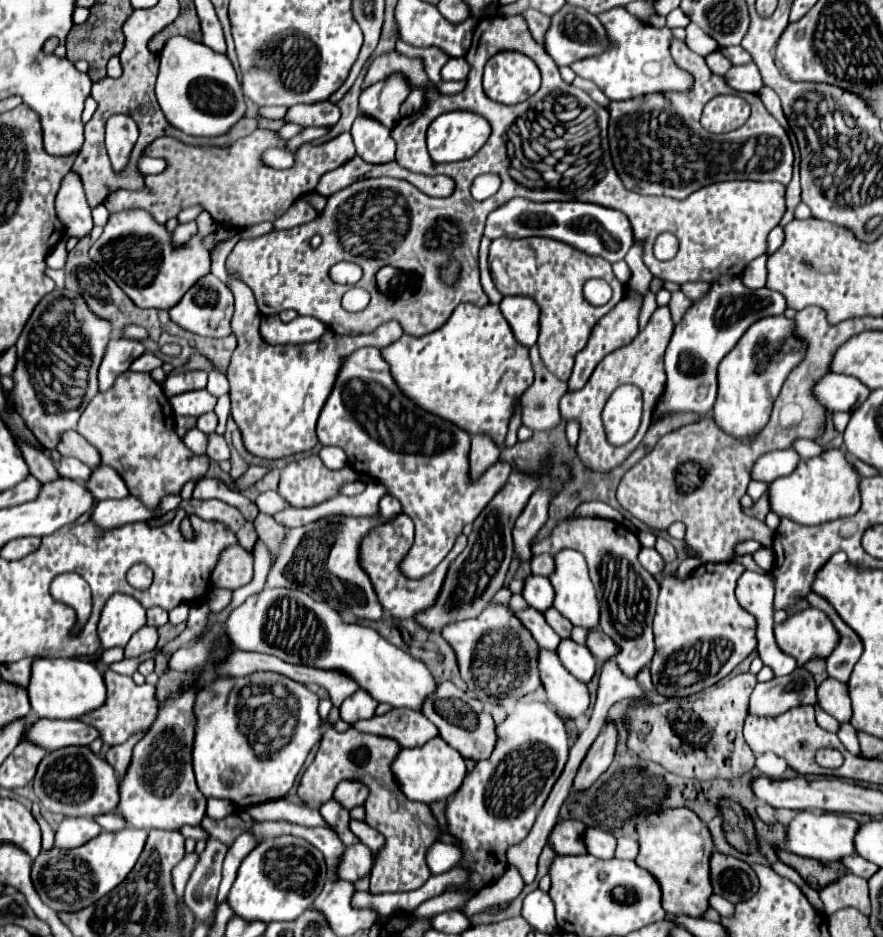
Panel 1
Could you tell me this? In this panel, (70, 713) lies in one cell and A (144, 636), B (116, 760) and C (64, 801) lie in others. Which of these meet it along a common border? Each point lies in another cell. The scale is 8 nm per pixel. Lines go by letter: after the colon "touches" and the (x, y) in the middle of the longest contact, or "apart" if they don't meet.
A: apart
B: apart
C: apart

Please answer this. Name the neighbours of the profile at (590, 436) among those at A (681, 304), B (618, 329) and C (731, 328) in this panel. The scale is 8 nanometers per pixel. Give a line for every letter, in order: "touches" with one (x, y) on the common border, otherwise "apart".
A: touches (670, 314)
B: touches (601, 360)
C: touches (664, 374)

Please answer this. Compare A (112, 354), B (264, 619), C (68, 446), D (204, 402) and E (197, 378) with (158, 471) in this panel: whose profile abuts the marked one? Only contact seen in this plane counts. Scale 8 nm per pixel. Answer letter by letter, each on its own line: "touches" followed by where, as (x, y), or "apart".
A: touches (114, 381)
B: apart
C: touches (92, 444)
D: touches (171, 406)
E: touches (164, 391)

